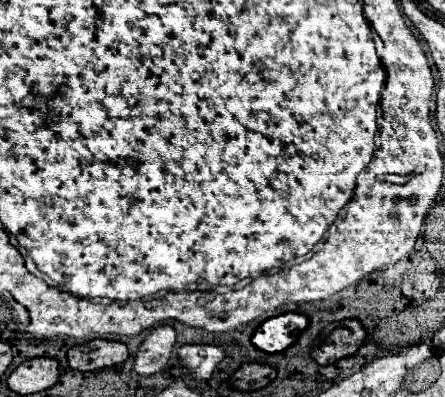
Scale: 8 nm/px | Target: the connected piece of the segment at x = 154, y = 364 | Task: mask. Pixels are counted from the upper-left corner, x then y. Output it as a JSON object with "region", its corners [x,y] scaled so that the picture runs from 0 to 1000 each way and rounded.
{"region":[[[380,816],[344,826],[303,892],[299,932],[317,947],[344,947],[362,937],[380,912],[389,872],[393,872],[393,831]]]}

